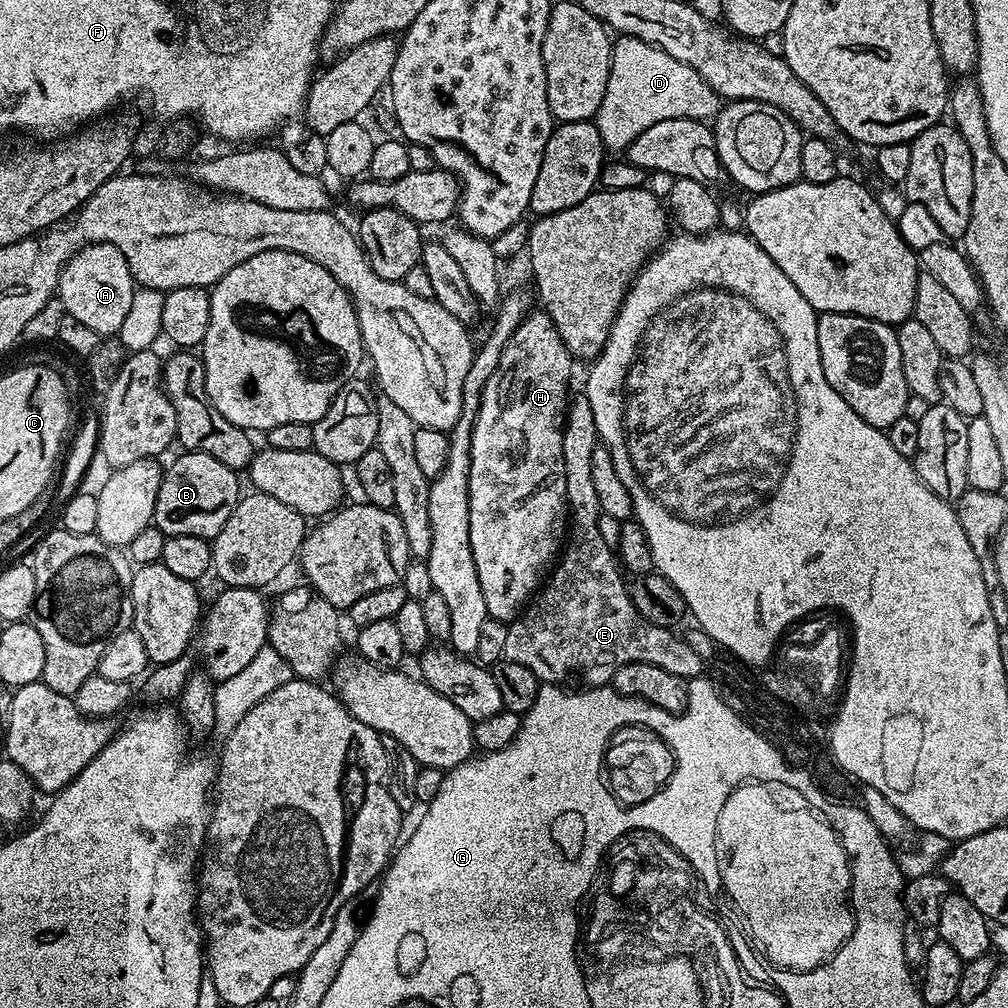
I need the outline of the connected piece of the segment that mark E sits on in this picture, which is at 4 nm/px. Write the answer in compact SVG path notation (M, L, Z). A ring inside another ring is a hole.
M580 394L580 397L578 397L576 401L574 400L575 399L567 405L567 415L564 418L564 433L562 434L562 455L563 461L565 462L565 498L567 500L567 515L570 517L570 527L567 529L566 543L563 545L562 555L559 557L558 563L551 569L550 575L552 574L552 577L550 577L550 575L547 577L546 583L543 585L539 595L535 597L534 603L524 608L520 615L508 624L506 650L504 651L503 659L509 660L510 662L518 662L518 666L526 666L526 670L530 670L534 673L541 682L560 682L560 679L562 679L571 668L577 668L577 670L580 671L581 678L585 680L583 682L585 685L604 686L611 681L615 671L618 670L619 667L626 666L627 663L654 663L663 668L663 670L668 670L671 674L676 674L684 680L693 680L693 678L701 675L701 673L705 671L705 661L700 660L698 654L694 654L694 650L690 650L690 646L686 646L686 642L679 635L673 634L669 629L663 628L662 626L654 626L650 622L646 622L646 618L642 618L642 614L638 614L626 580L624 584L623 578L625 579L625 577L618 567L617 557L613 555L609 549L605 548L602 534L598 532L598 518L601 511L598 494L594 490L594 482L592 481L594 478L594 470L592 469L594 450L598 446L598 437L596 427L594 426L594 412L590 410L590 402L588 401L587 395Z

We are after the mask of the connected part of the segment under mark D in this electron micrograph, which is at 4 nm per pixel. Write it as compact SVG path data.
M628 38L623 43L624 72L617 71L614 76L616 100L606 98L594 117L605 149L623 153L642 130L650 130L654 122L666 122L666 118L708 122L720 111L722 97L686 62L678 62L666 50L641 40Z

